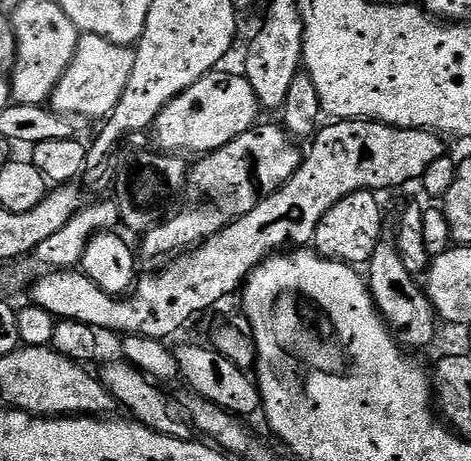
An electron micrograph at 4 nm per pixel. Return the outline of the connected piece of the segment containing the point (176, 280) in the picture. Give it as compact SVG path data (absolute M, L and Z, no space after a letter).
M333 120L322 125L312 139L313 147L302 157L301 167L271 196L267 196L251 212L241 218L234 218L228 226L215 236L194 246L192 250L177 255L168 264L160 267L159 273L149 272L149 275L138 277L136 286L128 296L113 298L103 288L99 288L80 269L54 270L40 275L32 283L32 305L51 312L54 318L60 320L75 320L92 326L98 332L114 330L120 336L138 334L144 338L159 338L169 340L172 334L177 334L196 314L212 308L216 302L224 300L228 294L235 295L245 285L260 262L278 252L290 248L305 248L310 245L317 231L317 226L347 196L360 190L393 190L396 186L405 186L408 182L416 183L435 160L446 157L446 139L431 130L408 130L405 127L386 126L376 121L338 121Z

